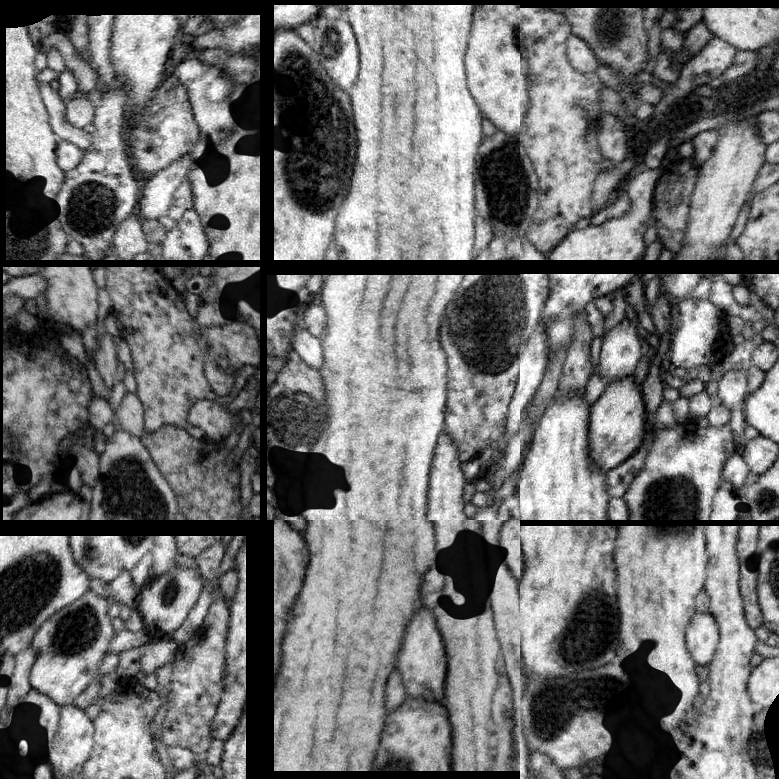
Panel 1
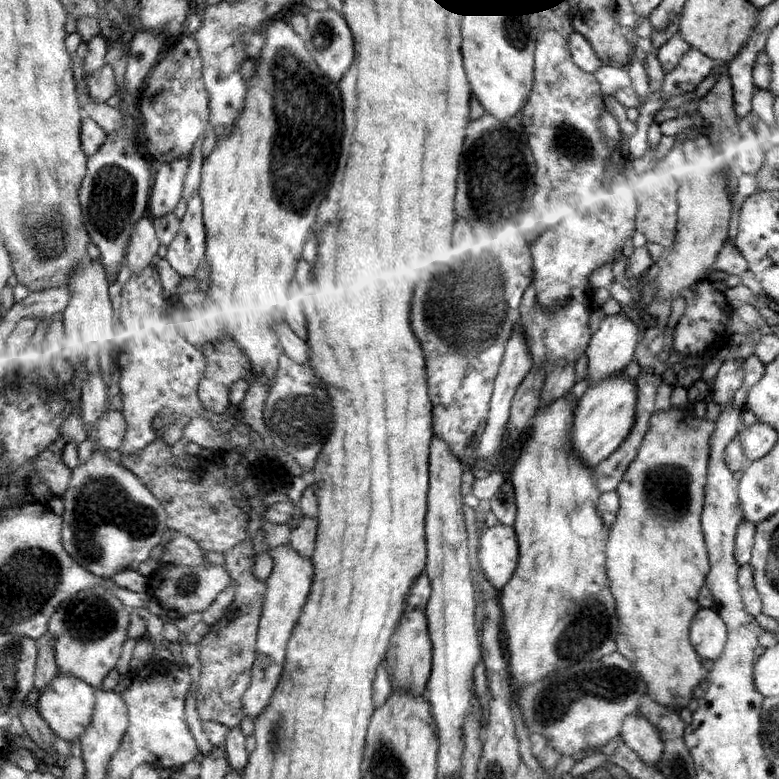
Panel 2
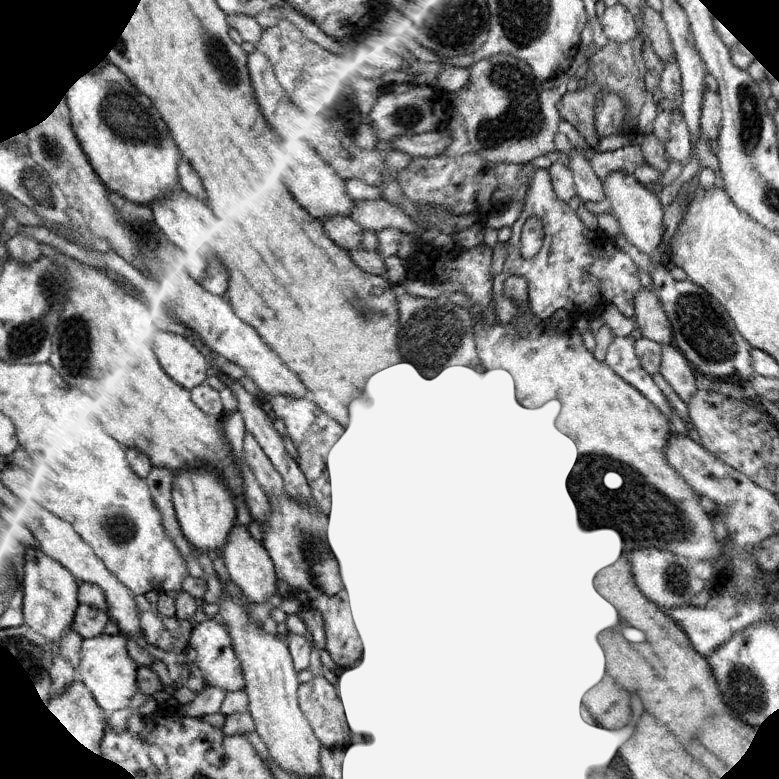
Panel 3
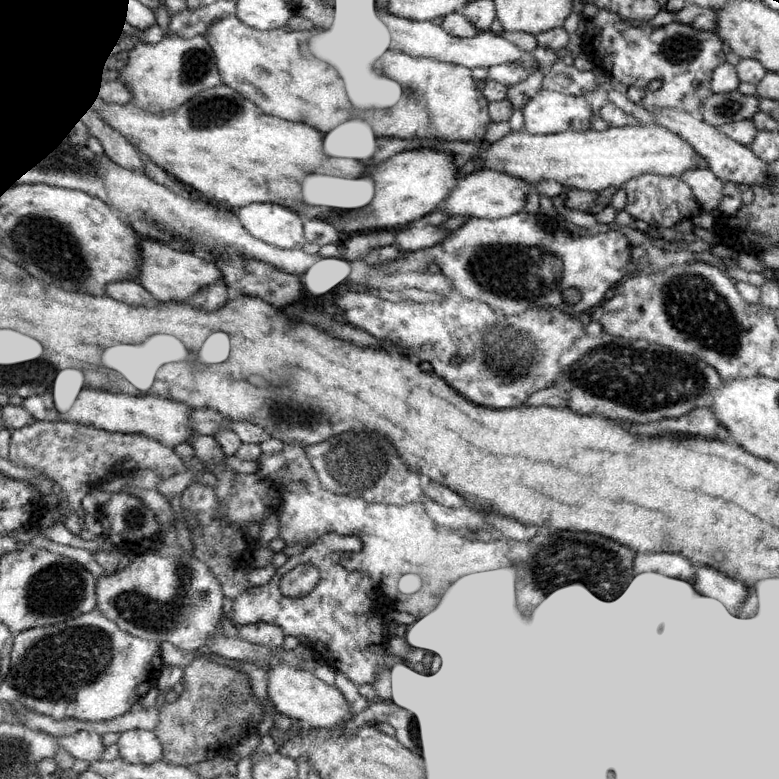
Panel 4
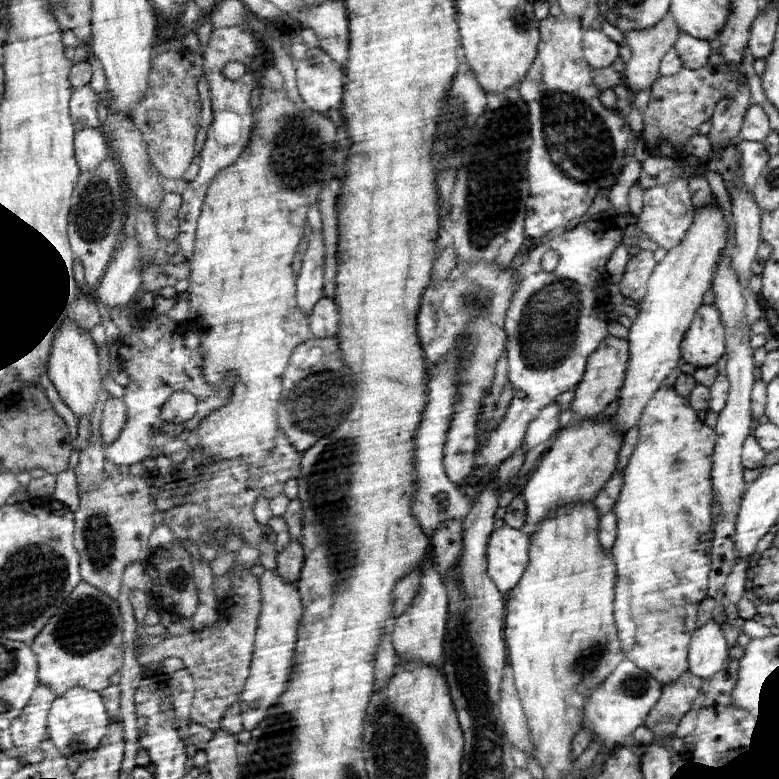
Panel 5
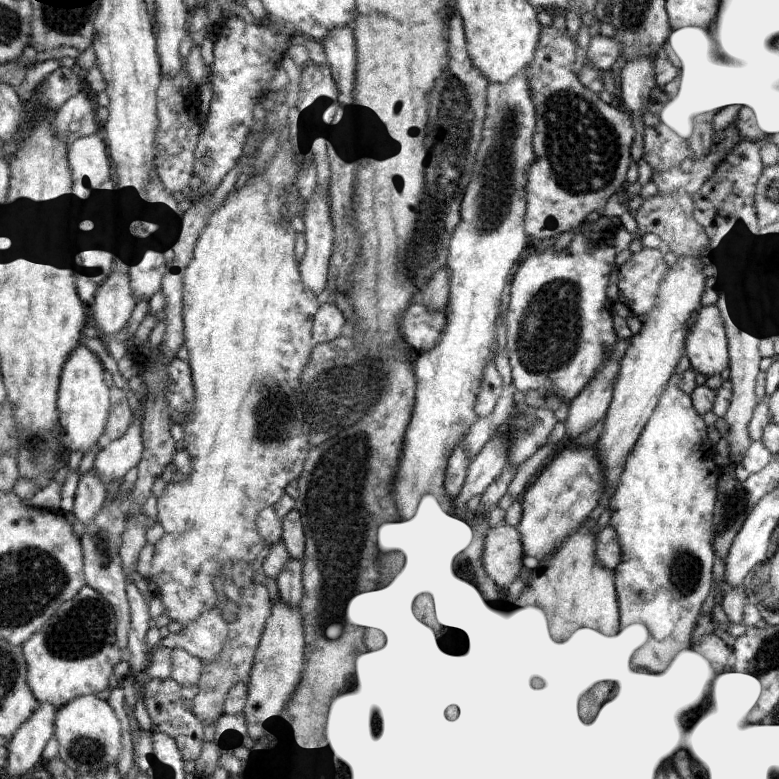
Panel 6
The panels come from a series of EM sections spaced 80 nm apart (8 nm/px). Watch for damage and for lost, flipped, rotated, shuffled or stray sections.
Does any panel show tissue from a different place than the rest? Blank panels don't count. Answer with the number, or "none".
none

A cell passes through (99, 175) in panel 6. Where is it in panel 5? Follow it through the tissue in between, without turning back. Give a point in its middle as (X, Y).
(90, 148)

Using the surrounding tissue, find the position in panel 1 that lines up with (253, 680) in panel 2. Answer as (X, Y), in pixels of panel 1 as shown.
(223, 706)

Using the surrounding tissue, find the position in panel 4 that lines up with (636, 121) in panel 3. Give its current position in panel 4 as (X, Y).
(244, 732)

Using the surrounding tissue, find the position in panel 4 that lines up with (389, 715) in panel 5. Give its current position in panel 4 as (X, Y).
(91, 271)

